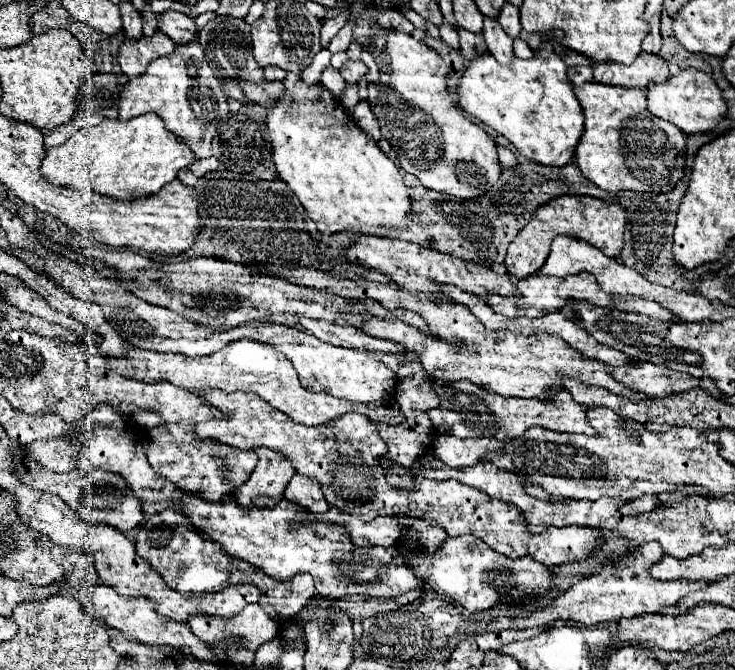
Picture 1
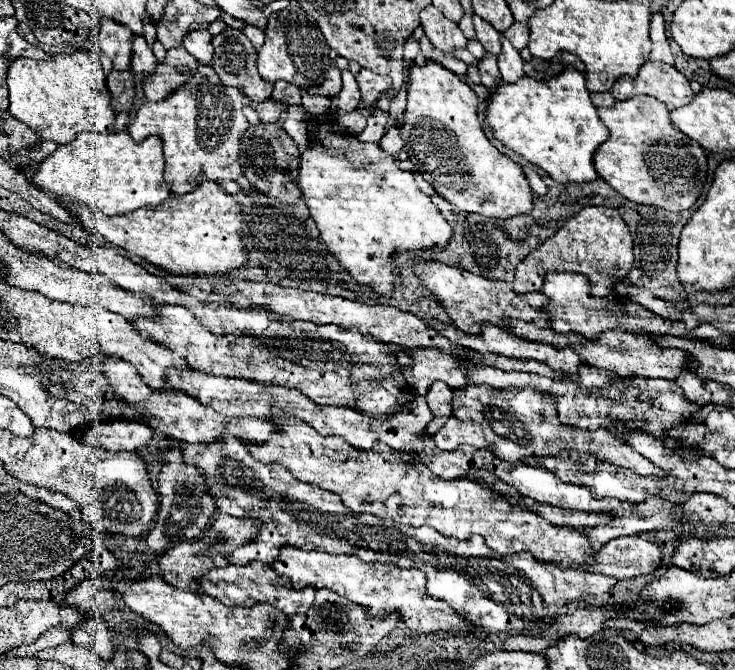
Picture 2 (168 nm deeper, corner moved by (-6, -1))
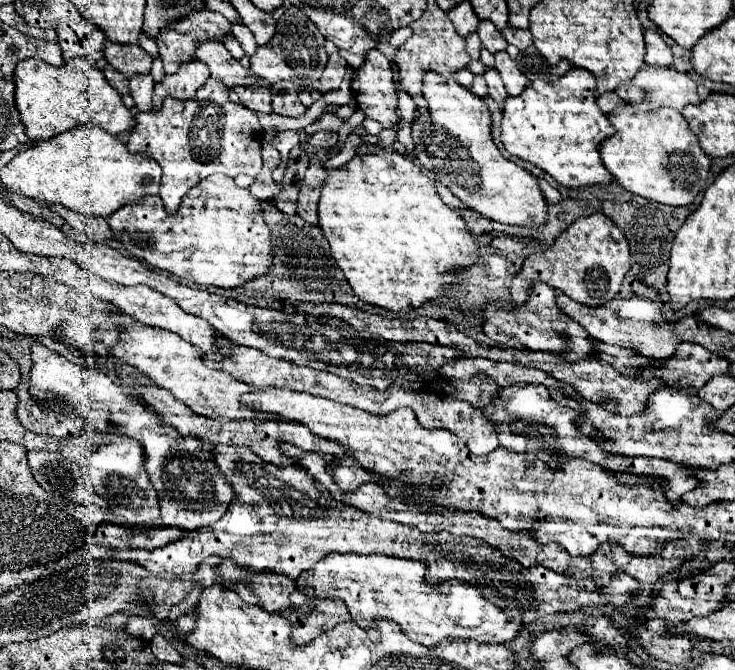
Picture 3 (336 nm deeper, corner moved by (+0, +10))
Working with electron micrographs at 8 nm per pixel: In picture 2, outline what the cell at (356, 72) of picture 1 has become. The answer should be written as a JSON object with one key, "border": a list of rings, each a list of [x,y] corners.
{"border":[[[361,68],[361,72],[355,76],[355,80],[357,80],[359,90],[361,90],[361,100],[367,106],[375,106],[375,102],[381,98],[381,94],[389,94],[389,96],[395,94],[389,76],[381,76],[381,74],[375,74],[371,70]]]}

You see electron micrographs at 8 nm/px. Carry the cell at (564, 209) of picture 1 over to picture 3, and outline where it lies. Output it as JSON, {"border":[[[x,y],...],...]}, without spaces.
{"border":[[[601,213],[581,215],[561,233],[561,237],[553,241],[549,249],[525,259],[521,271],[511,283],[511,299],[515,303],[527,301],[529,289],[535,285],[535,281],[541,281],[555,289],[561,289],[565,295],[583,305],[605,305],[619,293],[619,287],[629,267],[629,243],[623,231]]]}

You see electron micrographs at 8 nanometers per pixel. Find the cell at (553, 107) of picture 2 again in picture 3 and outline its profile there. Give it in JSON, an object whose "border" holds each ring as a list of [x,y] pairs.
{"border":[[[569,69],[563,77],[557,79],[557,83],[541,83],[541,85],[529,85],[525,91],[517,97],[507,97],[501,113],[501,141],[509,155],[515,155],[523,161],[529,161],[549,173],[557,183],[565,187],[581,187],[581,185],[595,185],[595,183],[609,183],[613,177],[603,167],[599,159],[599,141],[605,137],[611,137],[615,133],[613,125],[607,121],[605,113],[595,103],[595,91],[597,83],[593,81],[593,75],[585,69]]]}

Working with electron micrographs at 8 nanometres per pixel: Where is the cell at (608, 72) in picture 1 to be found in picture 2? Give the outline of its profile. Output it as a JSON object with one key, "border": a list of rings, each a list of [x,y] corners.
{"border":[[[647,62],[641,66],[637,78],[623,76],[611,90],[615,100],[629,100],[637,94],[653,96],[669,108],[679,108],[689,104],[695,92],[689,86],[689,80],[675,68],[663,62]]]}

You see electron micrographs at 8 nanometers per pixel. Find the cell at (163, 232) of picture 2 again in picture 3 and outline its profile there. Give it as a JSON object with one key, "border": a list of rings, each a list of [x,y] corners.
{"border":[[[209,175],[191,187],[179,209],[171,215],[159,195],[149,195],[117,209],[109,215],[107,223],[113,237],[139,261],[185,281],[229,289],[263,275],[271,265],[273,247],[269,229],[261,217],[259,199],[225,175]]]}

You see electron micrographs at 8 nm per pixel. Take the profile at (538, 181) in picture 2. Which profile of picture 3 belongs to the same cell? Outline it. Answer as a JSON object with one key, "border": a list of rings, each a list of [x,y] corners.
{"border":[[[545,179],[540,180],[540,186],[542,193],[547,201],[550,203],[561,202],[562,197],[560,192],[556,188],[553,188]]]}

